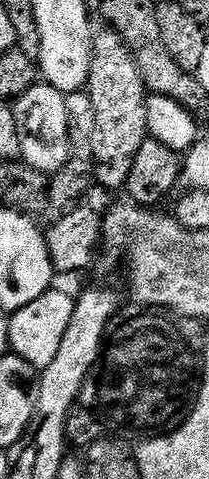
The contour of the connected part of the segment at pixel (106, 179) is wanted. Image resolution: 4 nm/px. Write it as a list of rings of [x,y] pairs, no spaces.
[[[102,28],[93,35],[93,54],[91,56],[90,78],[88,93],[90,92],[90,110],[94,113],[94,135],[90,138],[90,150],[94,153],[92,157],[92,174],[99,187],[107,191],[122,190],[125,187],[137,153],[146,142],[148,137],[148,112],[146,111],[146,100],[148,91],[145,82],[142,81],[142,73],[138,70],[138,64],[134,60],[134,54],[129,46],[113,29]]]

